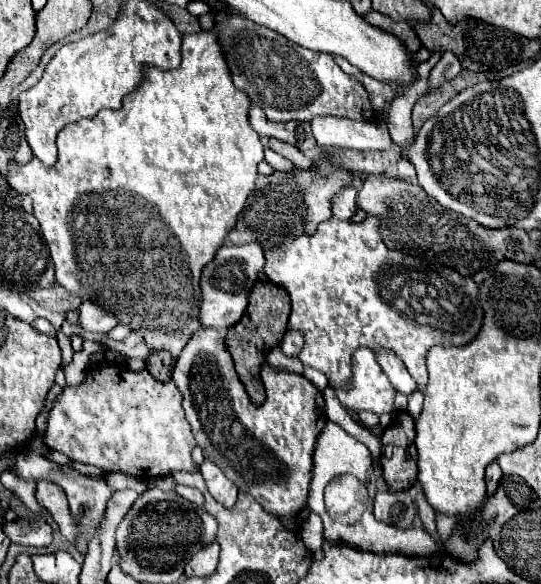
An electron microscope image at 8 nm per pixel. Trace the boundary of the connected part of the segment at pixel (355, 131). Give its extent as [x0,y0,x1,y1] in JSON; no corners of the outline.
[313,116,391,151]

